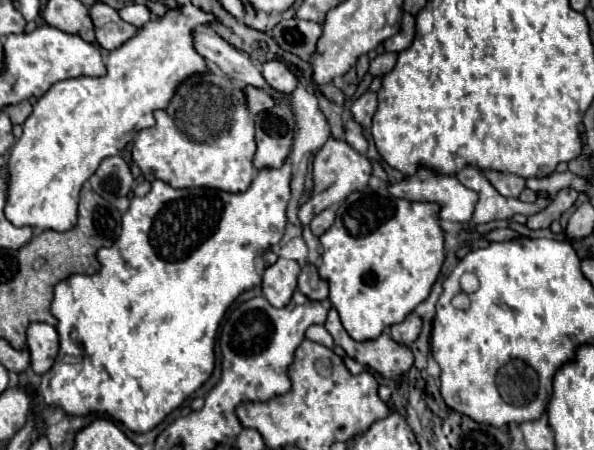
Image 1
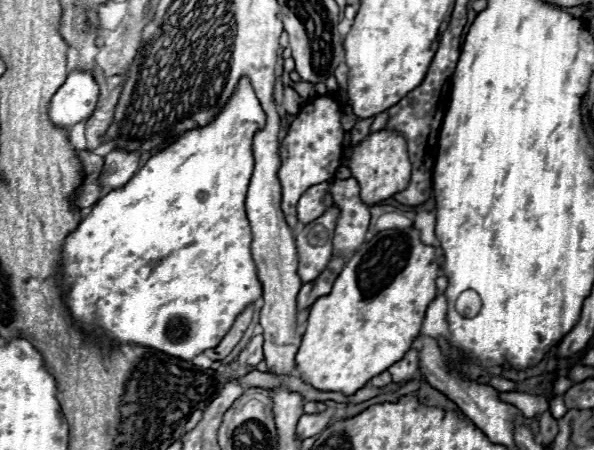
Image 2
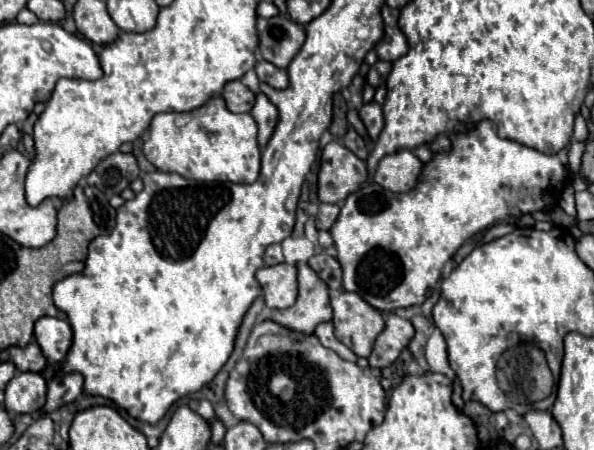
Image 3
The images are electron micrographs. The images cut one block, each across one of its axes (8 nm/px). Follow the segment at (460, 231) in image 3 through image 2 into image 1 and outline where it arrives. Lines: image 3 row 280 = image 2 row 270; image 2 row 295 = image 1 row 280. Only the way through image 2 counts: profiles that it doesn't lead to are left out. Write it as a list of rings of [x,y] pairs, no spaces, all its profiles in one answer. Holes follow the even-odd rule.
[[[370,188],[366,190],[360,190],[360,192],[352,192],[342,204],[338,204],[336,208],[336,222],[332,224],[330,230],[326,230],[322,236],[320,236],[320,244],[324,248],[322,252],[322,264],[318,268],[320,276],[324,280],[328,280],[330,284],[330,302],[332,306],[338,310],[340,314],[340,320],[342,320],[342,326],[346,328],[346,332],[354,338],[354,340],[372,340],[376,336],[380,336],[388,326],[396,324],[396,322],[402,322],[420,302],[424,302],[434,286],[434,282],[438,280],[440,276],[440,270],[442,270],[442,264],[444,264],[444,230],[440,226],[440,204],[436,202],[408,202],[408,200],[400,200],[400,198],[394,198],[386,192],[374,192]]]

